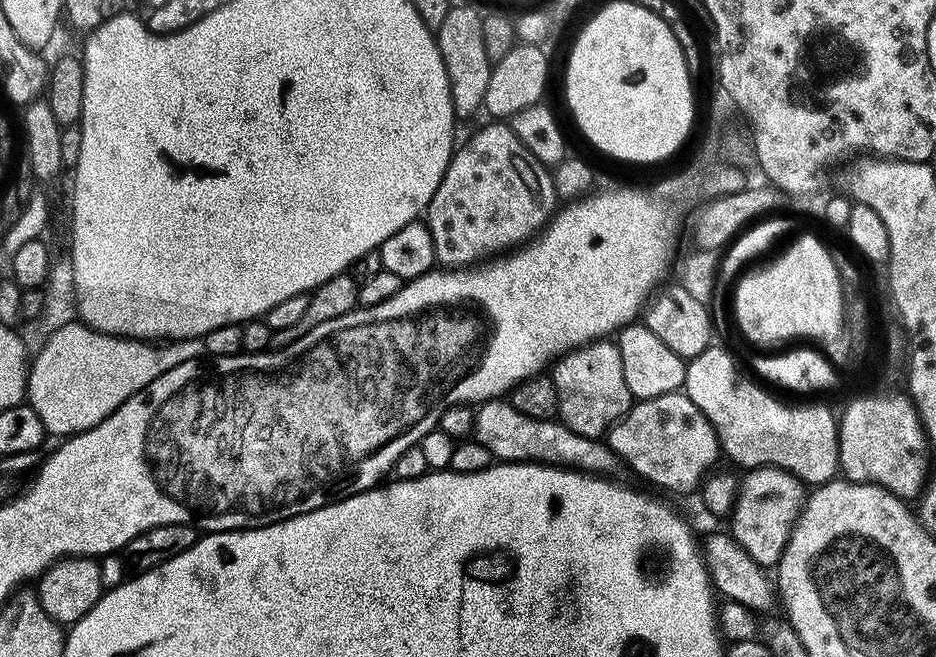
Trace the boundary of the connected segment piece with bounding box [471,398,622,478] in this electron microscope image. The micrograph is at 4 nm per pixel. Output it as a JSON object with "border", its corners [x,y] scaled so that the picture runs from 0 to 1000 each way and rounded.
{"border":[[[538,606],[518,609],[516,615],[507,623],[506,629],[503,662],[512,676],[519,679],[519,685],[524,685],[527,702],[541,706],[589,706],[621,718],[630,718],[635,725],[646,728],[657,726],[659,723],[657,718],[663,717],[662,700],[654,689],[653,682],[644,668],[613,661],[613,654],[609,654],[605,647],[599,645],[597,638],[565,636],[563,630],[549,624],[547,613]]]}

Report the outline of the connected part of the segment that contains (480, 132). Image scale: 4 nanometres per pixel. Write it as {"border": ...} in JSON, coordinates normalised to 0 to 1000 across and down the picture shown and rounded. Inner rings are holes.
{"border":[[[538,186],[521,187],[526,189],[511,196],[493,225],[490,221],[484,230],[476,265],[472,277],[468,277],[468,289],[464,289],[464,301],[459,301],[455,318],[466,402],[474,408],[507,405],[563,371],[584,342],[596,317],[589,260],[553,216],[553,204],[549,204],[546,192]]]}

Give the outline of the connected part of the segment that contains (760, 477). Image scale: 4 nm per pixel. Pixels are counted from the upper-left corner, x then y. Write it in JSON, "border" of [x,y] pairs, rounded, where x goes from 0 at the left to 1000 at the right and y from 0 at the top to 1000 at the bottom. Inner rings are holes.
{"border":[[[800,712],[788,737],[786,766],[782,769],[780,813],[817,868],[828,866],[835,849],[835,837],[850,798],[850,787],[861,760],[860,738],[848,721],[834,712]]]}

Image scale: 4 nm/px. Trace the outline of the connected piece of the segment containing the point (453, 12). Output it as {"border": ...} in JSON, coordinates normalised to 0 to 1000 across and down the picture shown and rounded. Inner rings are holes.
{"border":[[[500,6],[480,11],[472,40],[464,46],[466,68],[472,82],[476,100],[476,119],[481,125],[481,149],[485,161],[488,184],[496,186],[503,177],[514,175],[519,149],[519,131],[524,126],[524,113],[528,93],[519,82],[519,64],[515,59],[517,24]]]}

